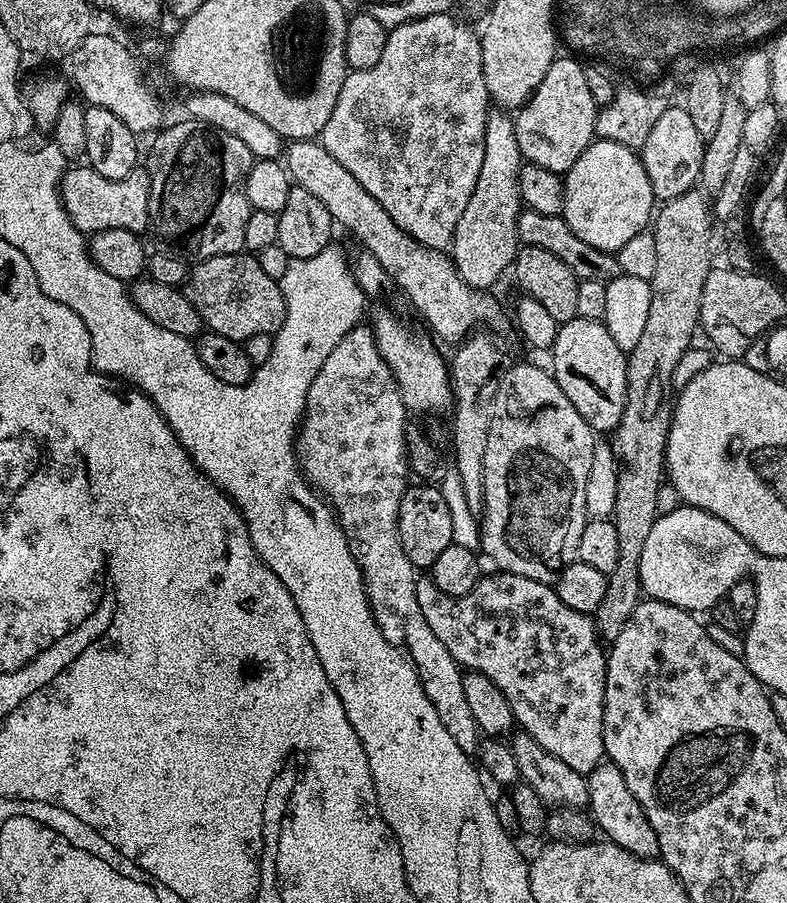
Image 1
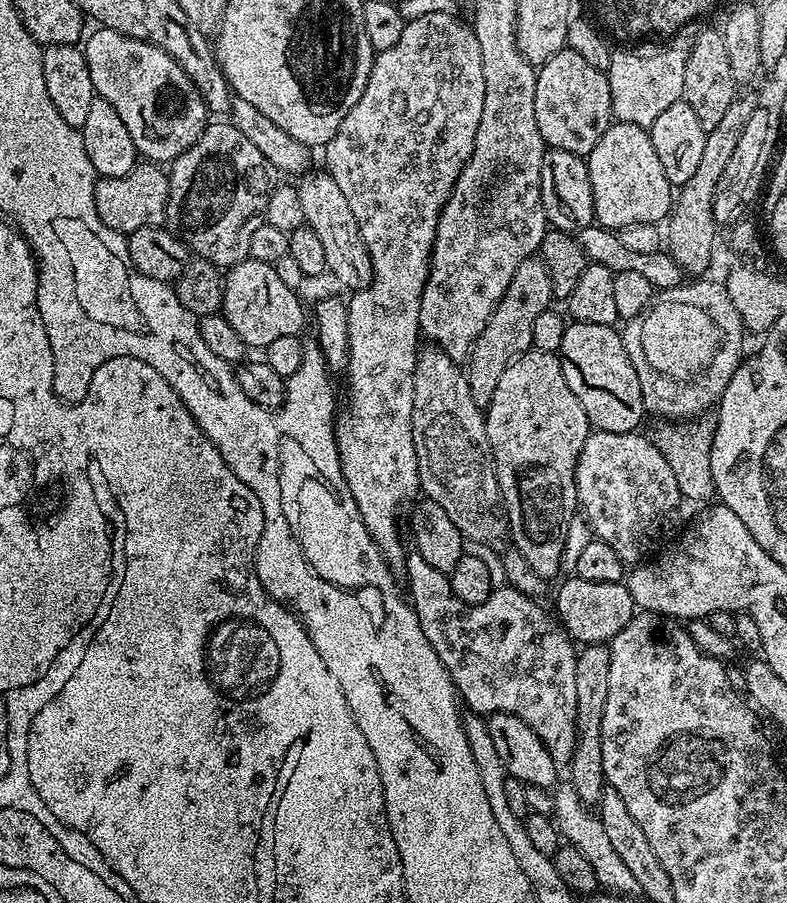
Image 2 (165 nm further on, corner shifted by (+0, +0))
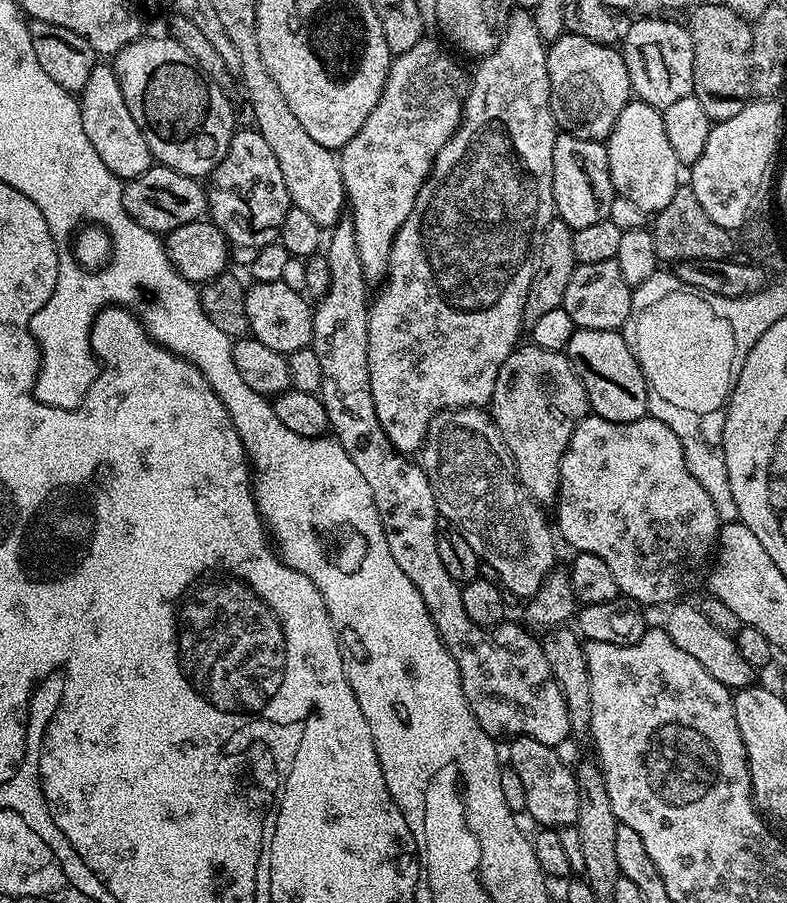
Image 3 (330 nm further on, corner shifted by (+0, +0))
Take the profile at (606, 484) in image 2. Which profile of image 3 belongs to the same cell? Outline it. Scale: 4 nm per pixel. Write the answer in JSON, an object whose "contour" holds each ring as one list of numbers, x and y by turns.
{"contour":[[589,414,580,420,574,430,574,434,570,438,570,442,566,446,566,450,562,454,562,462,560,463,560,490,557,492,554,501,555,508,556,520,554,516,554,528,558,533,559,539,563,543,565,540,572,547,572,550,576,552,598,554,598,558,602,558,602,562,606,562,606,566,610,566,610,574,614,574,614,582,618,582,621,593,627,599,635,600,641,606,649,606,648,604,664,604,663,606,668,606,673,602,679,601,683,597,680,595,695,582,696,571,704,563,704,567,709,563,710,557,713,555,718,543,722,527,710,494,702,488,701,483,687,469,683,446,679,442,678,437,675,436,674,430,670,426,663,424,662,421,651,418,635,420,634,422,610,422,601,416]]}

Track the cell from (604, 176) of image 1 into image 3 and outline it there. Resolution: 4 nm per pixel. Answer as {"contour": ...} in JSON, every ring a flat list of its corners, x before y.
{"contour":[[635,98,629,100,622,114,618,114,618,122,614,122,614,130,606,143,616,195,630,198,630,202,645,214,661,212,682,187,682,165,666,138,663,111]]}

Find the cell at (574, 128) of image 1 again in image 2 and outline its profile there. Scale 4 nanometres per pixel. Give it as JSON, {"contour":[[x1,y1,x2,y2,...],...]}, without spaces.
{"contour":[[565,46,554,58,539,65,536,74,536,89,534,90,534,118,538,121,538,134,542,134,548,148,570,150,570,154,587,157,594,146,606,134,609,124,613,123,612,102,610,100,610,82,608,73,590,66,586,58,574,54,574,50]]}

